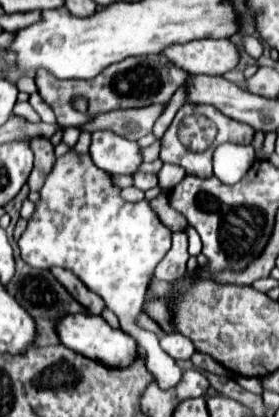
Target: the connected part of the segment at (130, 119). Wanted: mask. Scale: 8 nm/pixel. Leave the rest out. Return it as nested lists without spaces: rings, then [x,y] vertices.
[[[149,105],[149,107],[141,107],[141,109],[117,109],[117,111],[109,111],[109,113],[101,113],[97,117],[93,117],[93,121],[89,121],[87,125],[83,125],[83,131],[97,131],[97,129],[111,129],[113,133],[129,139],[129,141],[137,141],[143,135],[151,133],[153,123],[159,119],[159,115],[165,111],[167,105]]]

